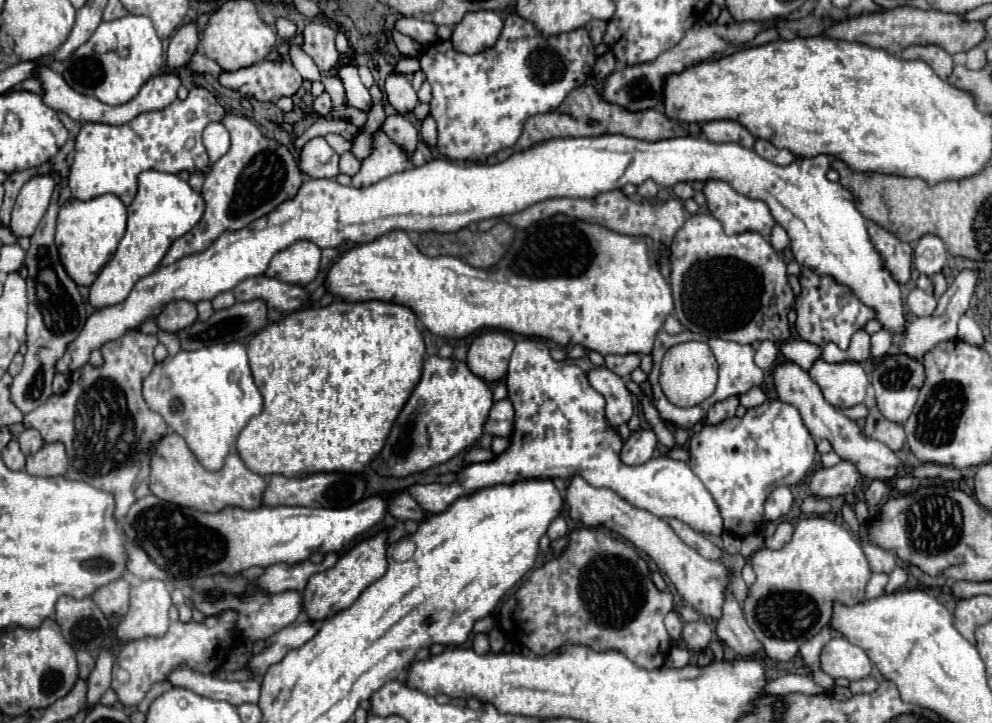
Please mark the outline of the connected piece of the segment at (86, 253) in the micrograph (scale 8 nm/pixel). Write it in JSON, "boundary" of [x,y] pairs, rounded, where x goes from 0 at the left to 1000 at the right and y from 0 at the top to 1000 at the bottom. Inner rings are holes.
{"boundary":[[[104,268],[88,279],[70,277],[64,282],[57,302],[55,337],[59,343],[59,357],[68,379],[76,387],[78,396],[94,393],[100,373],[110,362],[114,349],[118,346],[118,337],[126,324],[126,307],[128,307],[128,288],[114,268]]]}

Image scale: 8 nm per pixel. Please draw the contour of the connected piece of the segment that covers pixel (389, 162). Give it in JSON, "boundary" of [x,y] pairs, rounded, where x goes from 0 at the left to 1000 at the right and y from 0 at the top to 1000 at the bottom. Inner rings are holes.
{"boundary":[[[380,180],[376,185],[374,213],[368,221],[364,221],[364,232],[358,243],[354,243],[354,254],[358,260],[374,257],[374,254],[398,241],[398,238],[426,230],[434,219],[436,219],[436,210],[426,194],[422,194],[418,210],[412,213],[404,202],[394,196],[394,191],[386,180]]]}

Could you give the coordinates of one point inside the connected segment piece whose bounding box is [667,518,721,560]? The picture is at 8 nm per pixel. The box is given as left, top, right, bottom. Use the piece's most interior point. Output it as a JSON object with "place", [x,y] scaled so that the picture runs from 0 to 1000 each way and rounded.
{"place":[706,750]}

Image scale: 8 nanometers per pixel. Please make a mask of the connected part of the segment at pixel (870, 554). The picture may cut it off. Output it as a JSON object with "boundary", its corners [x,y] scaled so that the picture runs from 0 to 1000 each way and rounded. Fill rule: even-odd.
{"boundary":[[[870,752],[870,763],[874,763],[874,775],[880,791],[896,794],[902,786],[902,766],[894,763],[882,752]]]}

